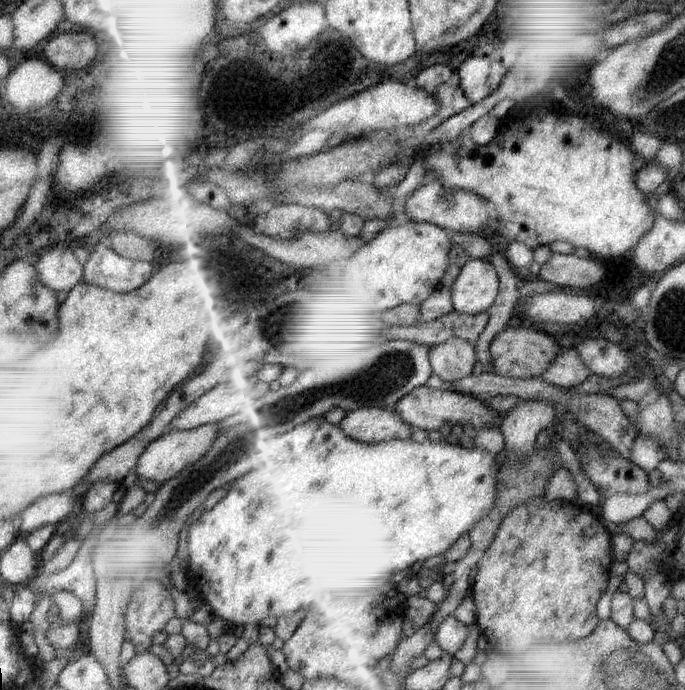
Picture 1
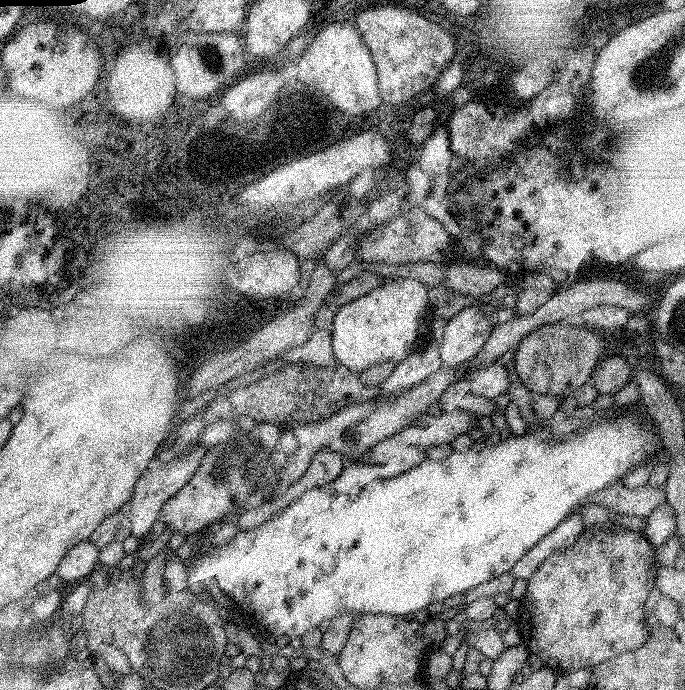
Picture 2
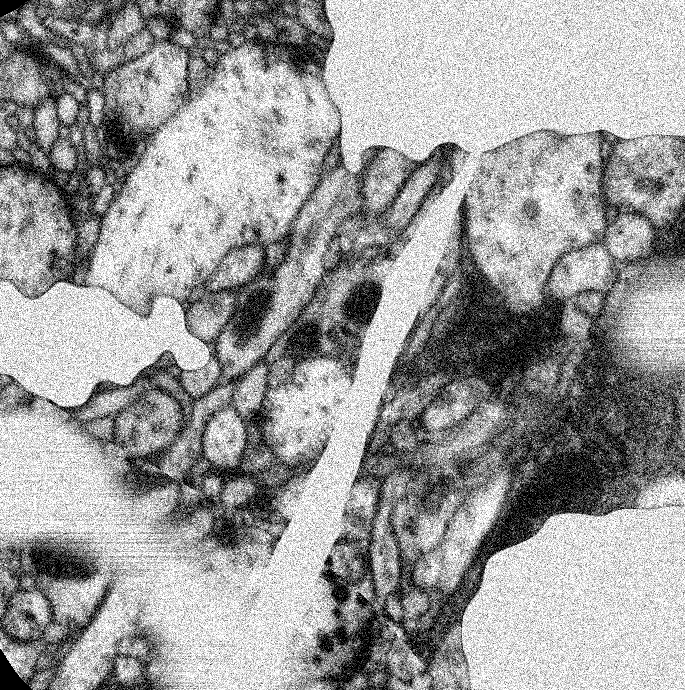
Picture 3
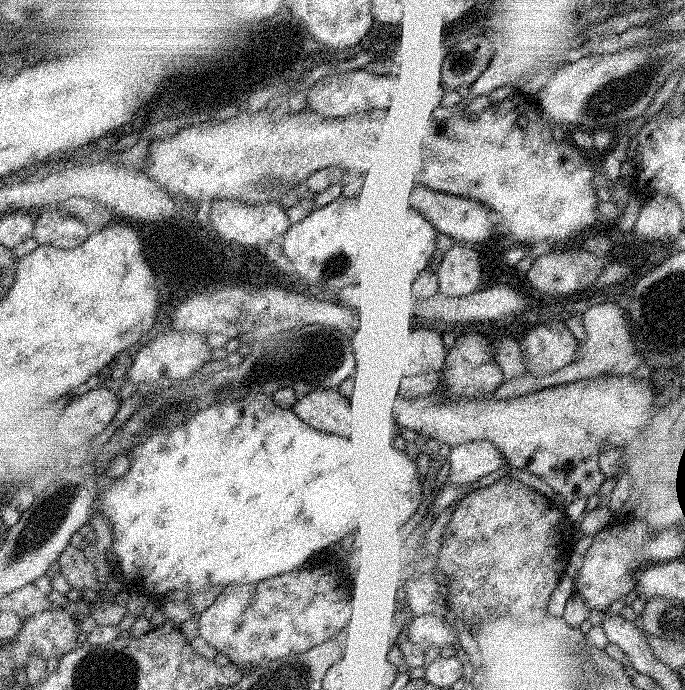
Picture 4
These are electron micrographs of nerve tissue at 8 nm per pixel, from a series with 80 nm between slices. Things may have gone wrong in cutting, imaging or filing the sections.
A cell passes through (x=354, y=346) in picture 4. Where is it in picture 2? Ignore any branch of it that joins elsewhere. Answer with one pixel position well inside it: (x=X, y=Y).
(x=489, y=379)

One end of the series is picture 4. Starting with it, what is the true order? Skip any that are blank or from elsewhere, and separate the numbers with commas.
4, 1, 3, 2

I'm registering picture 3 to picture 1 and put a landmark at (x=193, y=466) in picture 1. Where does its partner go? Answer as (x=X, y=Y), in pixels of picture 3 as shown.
(x=384, y=153)

